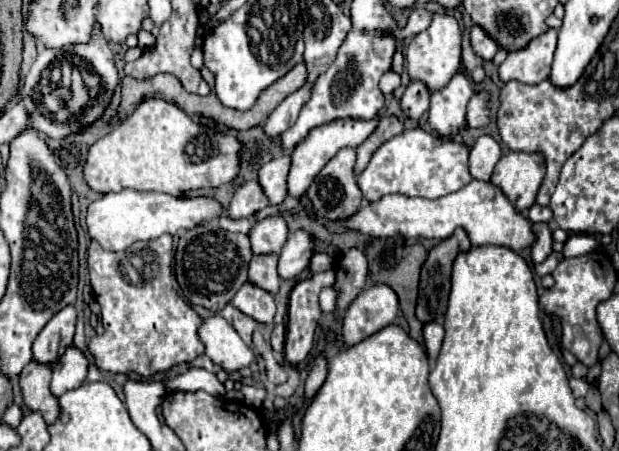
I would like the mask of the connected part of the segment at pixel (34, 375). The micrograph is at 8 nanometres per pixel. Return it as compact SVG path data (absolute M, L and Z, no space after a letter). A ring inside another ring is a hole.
M30 361L20 373L20 391L24 407L42 413L42 419L50 425L58 417L58 399L50 393L50 365L34 365Z

